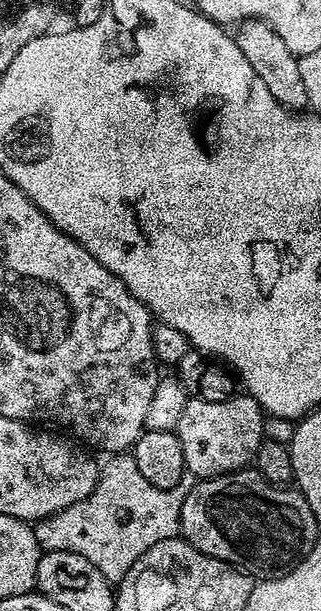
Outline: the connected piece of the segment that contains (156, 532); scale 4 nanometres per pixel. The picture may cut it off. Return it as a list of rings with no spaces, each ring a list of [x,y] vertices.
[[[132,453],[110,455],[107,460],[92,493],[51,517],[38,519],[33,531],[42,551],[75,552],[94,564],[111,584],[117,584],[143,552],[178,535],[183,500],[197,482],[186,472],[174,489],[156,488],[136,467]]]

